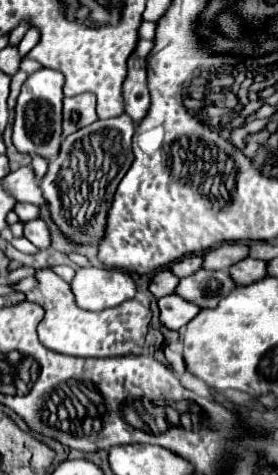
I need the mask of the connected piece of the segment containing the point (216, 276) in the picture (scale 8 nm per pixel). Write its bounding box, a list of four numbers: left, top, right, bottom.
[175,270,235,308]

